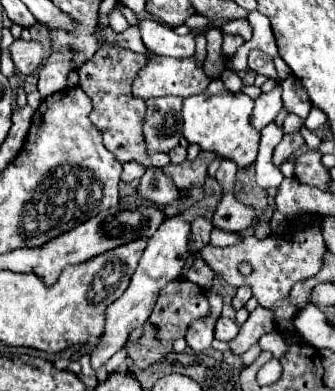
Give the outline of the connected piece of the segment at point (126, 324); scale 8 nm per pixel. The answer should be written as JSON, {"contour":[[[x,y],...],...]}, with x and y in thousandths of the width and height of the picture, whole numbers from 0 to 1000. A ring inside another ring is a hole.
{"contour":[[[507,555],[442,611],[442,632],[430,637],[430,652],[388,714],[382,739],[316,790],[310,857],[299,862],[293,882],[275,898],[275,944],[281,949],[293,949],[358,887],[370,887],[388,847],[400,847],[406,836],[424,836],[436,826],[436,816],[448,811],[454,785],[466,775],[472,744],[484,734],[496,734],[501,719],[525,714],[525,703],[537,698],[537,683],[549,683],[549,662],[561,657],[561,596],[567,596],[561,565],[549,565],[537,555]]]}

